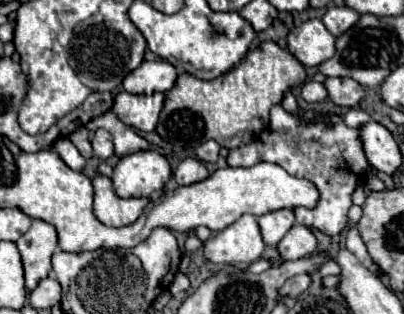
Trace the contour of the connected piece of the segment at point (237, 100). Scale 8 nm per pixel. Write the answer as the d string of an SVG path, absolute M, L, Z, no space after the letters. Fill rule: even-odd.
M274 41L260 43L236 69L214 81L200 81L188 73L178 75L174 87L166 93L156 133L186 155L192 155L208 139L218 141L226 149L234 149L246 139L256 139L268 127L270 107L282 101L286 89L304 81L304 67L290 51L278 47Z

